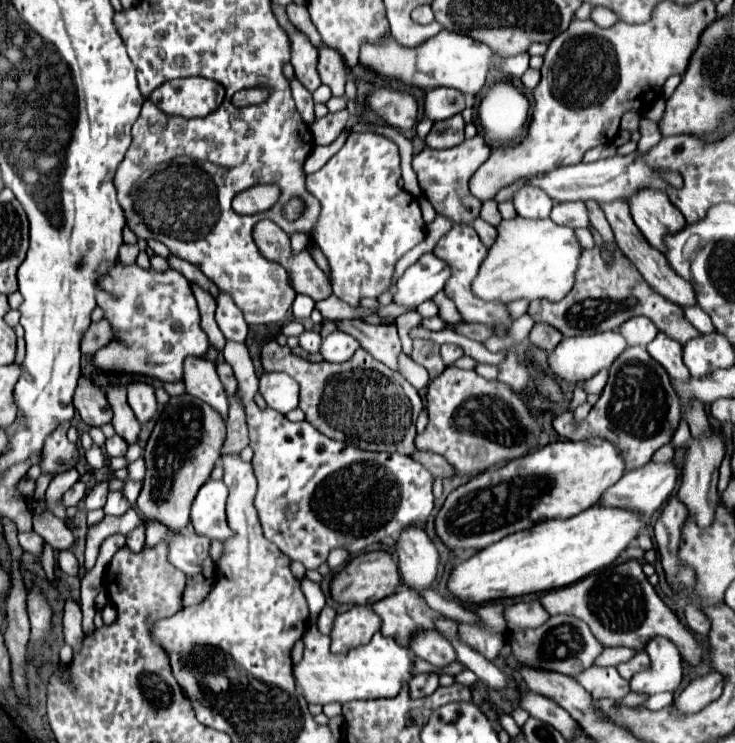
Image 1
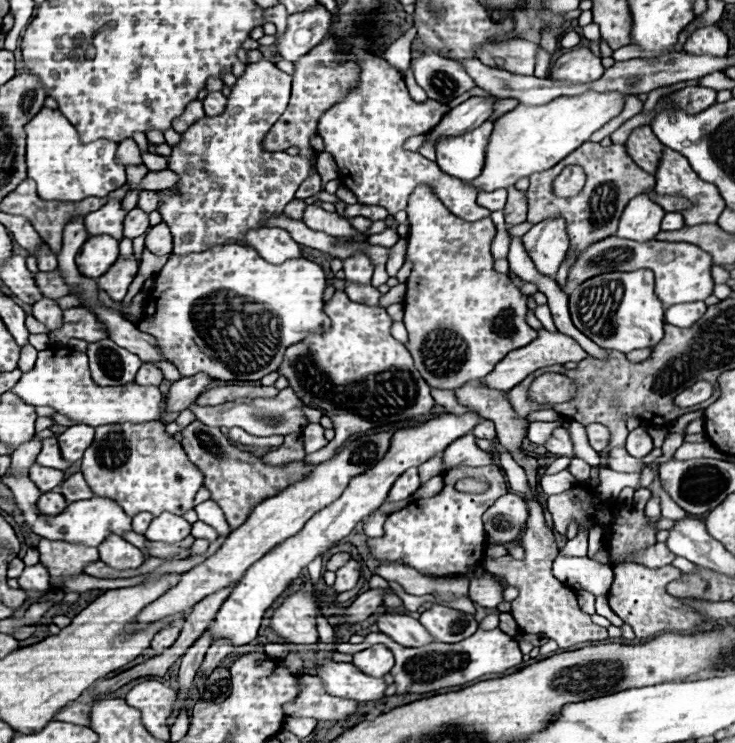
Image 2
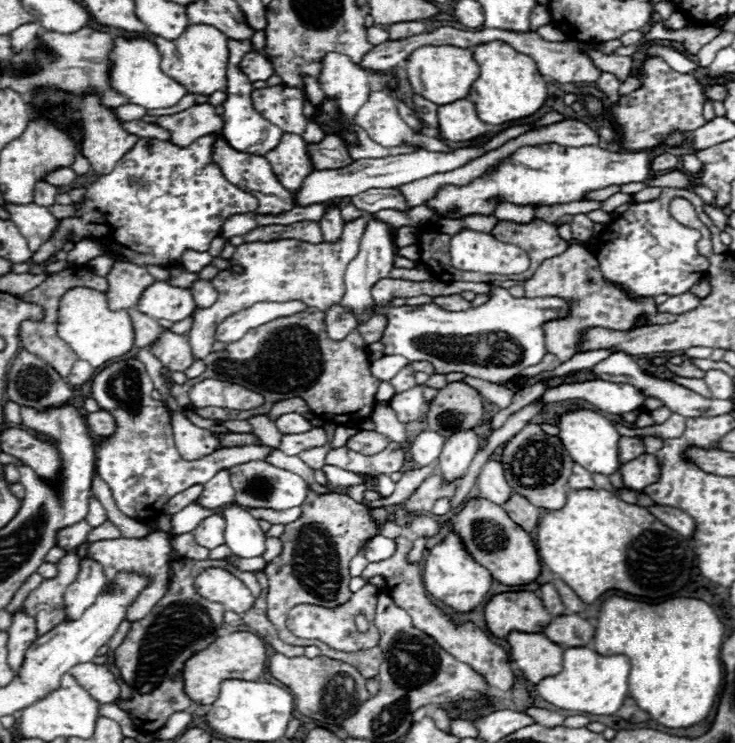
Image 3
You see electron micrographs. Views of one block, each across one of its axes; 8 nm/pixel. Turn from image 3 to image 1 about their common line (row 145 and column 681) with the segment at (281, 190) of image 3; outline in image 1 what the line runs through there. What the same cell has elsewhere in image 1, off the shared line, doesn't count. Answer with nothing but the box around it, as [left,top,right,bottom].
[628,190,686,250]

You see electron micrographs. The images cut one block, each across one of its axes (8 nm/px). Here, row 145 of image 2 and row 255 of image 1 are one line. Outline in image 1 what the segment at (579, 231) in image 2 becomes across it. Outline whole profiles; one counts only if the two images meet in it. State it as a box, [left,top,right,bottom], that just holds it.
[528,246,700,344]

